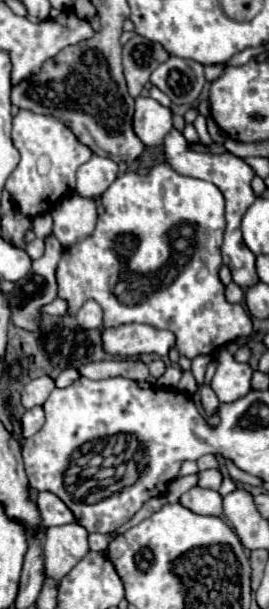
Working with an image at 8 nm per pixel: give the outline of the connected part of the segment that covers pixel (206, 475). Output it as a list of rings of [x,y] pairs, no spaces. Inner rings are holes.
[[[205,469],[205,471],[199,471],[199,487],[207,487],[207,489],[213,489],[217,491],[221,487],[221,481],[223,481],[223,475],[219,469]]]

